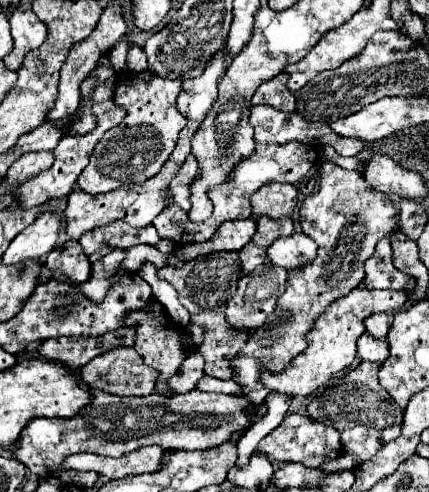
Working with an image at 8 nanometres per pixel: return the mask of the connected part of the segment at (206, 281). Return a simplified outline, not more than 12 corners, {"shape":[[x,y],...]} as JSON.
{"shape":[[213,252],[157,278],[177,290],[203,328],[205,374],[233,376],[231,360],[251,338],[231,328],[239,252]]}

